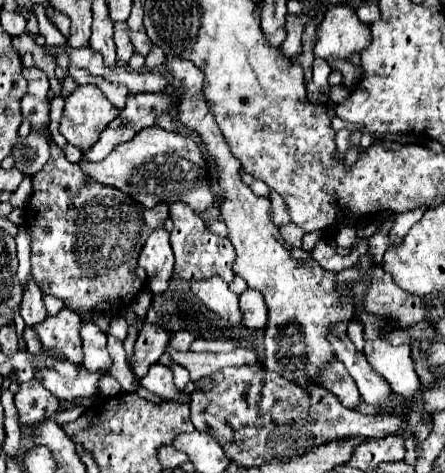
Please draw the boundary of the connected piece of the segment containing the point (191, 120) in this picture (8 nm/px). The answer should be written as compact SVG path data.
M168 56L166 72L170 76L170 86L178 102L178 122L196 132L206 144L210 158L216 160L216 178L222 188L218 212L228 226L228 240L236 248L232 270L236 276L246 280L250 288L260 290L268 304L270 312L264 332L264 366L288 378L290 382L306 386L308 382L314 382L314 376L322 372L322 368L334 358L328 334L338 338L346 336L346 322L354 316L354 308L350 304L342 306L338 302L342 284L336 282L334 274L326 272L308 252L290 248L282 240L278 228L270 220L270 200L254 196L252 190L238 178L240 162L232 156L220 128L208 112L208 104L204 102L202 94L204 76L200 70L196 70L196 66L192 66L188 60Z

